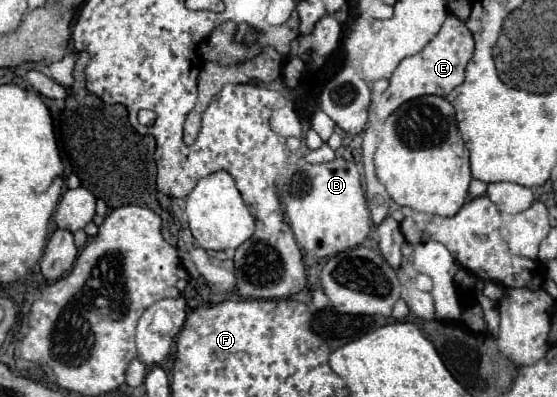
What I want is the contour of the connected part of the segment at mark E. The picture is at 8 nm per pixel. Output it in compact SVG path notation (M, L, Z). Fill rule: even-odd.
M448 16L446 22L442 24L440 32L414 56L404 58L398 68L394 70L392 78L390 78L390 86L386 88L386 92L382 94L380 102L376 104L376 118L378 120L386 120L400 104L418 98L418 96L426 96L426 94L436 94L436 96L448 96L456 86L460 86L464 82L464 68L470 62L474 52L474 40L470 30L466 28L466 24L462 20L458 20L456 16Z

